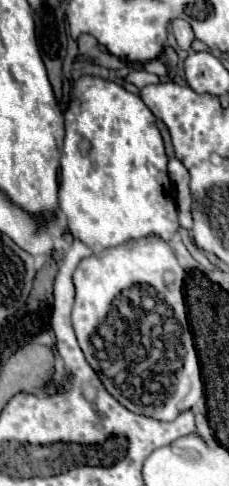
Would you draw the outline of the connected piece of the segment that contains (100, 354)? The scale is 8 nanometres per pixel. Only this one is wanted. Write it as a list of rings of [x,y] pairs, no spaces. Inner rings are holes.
[[[175,232],[169,242],[151,236],[101,248],[101,251],[87,246],[91,254],[83,256],[73,272],[73,322],[87,362],[97,372],[107,392],[125,408],[157,420],[175,420],[183,410],[193,408],[205,396],[181,292],[187,275],[175,253],[181,243]],[[115,298],[119,298],[115,324],[101,326],[107,322]],[[145,314],[151,314],[149,328],[141,330],[139,324]]]

